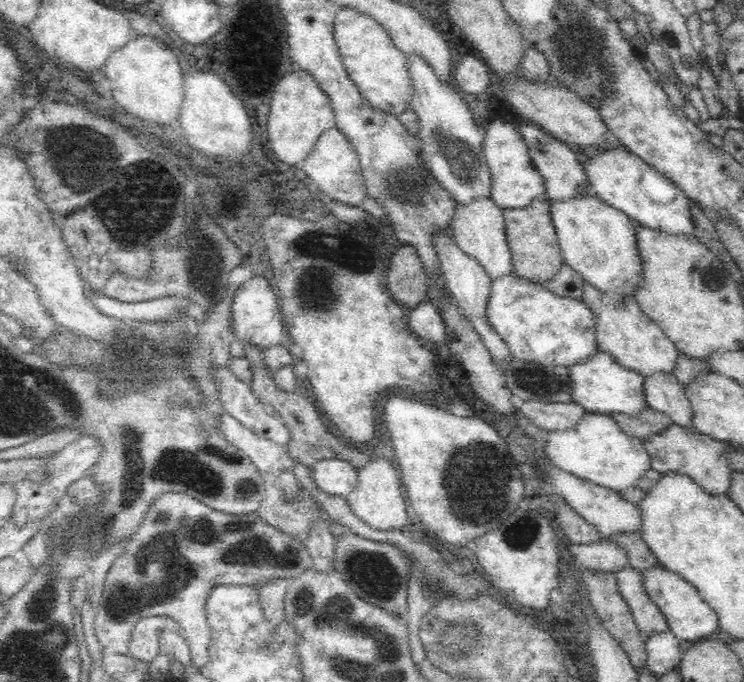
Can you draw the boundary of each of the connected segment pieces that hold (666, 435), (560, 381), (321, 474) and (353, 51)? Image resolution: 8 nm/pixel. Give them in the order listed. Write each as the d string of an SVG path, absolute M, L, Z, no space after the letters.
M670 424L662 430L658 430L656 434L650 436L640 436L640 442L650 458L650 466L658 472L662 470L676 470L682 472L690 478L694 478L702 488L706 488L708 492L714 494L722 494L728 492L728 462L726 462L726 442L712 438L708 434L700 434L694 430L688 430L680 424Z
M508 354L506 358L508 360L498 368L504 378L504 388L508 388L518 402L572 402L566 370L558 366L540 366L514 354Z
M320 458L314 464L308 464L308 478L312 484L322 488L328 494L344 496L354 488L356 480L356 466L348 460L338 458Z
M338 10L330 28L332 42L336 46L336 56L342 60L342 70L358 94L376 110L392 116L400 116L410 110L406 104L406 58L404 52L388 38L388 34L370 18L362 18L354 10Z

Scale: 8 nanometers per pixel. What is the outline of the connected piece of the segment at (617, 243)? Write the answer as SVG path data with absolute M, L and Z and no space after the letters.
M544 192L540 200L548 208L564 264L574 268L586 282L590 282L590 286L596 286L602 292L614 292L618 296L632 294L640 284L640 278L636 278L640 272L640 260L636 258L636 244L628 222L630 216L616 210L596 194L554 198Z

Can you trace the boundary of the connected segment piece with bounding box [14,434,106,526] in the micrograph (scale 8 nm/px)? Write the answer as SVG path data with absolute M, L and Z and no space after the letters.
M86 434L86 436L80 436L78 440L66 444L60 452L56 452L56 456L52 458L52 462L50 462L50 466L48 466L48 478L50 478L48 482L42 482L42 484L28 482L28 480L26 480L26 482L18 482L18 492L20 492L20 496L18 496L18 502L16 502L16 506L14 506L16 520L22 522L22 526L24 526L26 518L38 518L42 512L48 512L48 508L54 510L56 500L64 494L66 486L68 486L74 478L78 480L78 478L82 476L82 472L84 472L90 464L96 464L102 450L106 450L106 444L102 442L102 438L88 436L88 434Z

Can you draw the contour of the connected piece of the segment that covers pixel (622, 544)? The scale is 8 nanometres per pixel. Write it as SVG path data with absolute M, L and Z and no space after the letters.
M626 530L626 532L614 532L614 534L606 534L604 536L604 542L608 544L614 544L622 550L626 550L626 558L628 558L628 566L630 568L644 568L644 566L652 566L656 564L658 560L654 558L654 554L648 550L648 546L642 542L640 534L634 532L634 530Z

